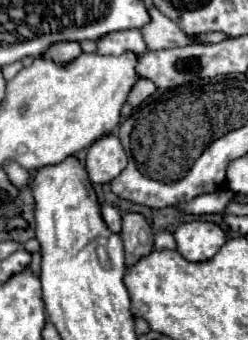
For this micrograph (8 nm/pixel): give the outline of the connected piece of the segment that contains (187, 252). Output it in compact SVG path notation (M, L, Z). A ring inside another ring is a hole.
M182 223L174 231L176 251L186 261L210 261L226 243L222 229L214 223Z

